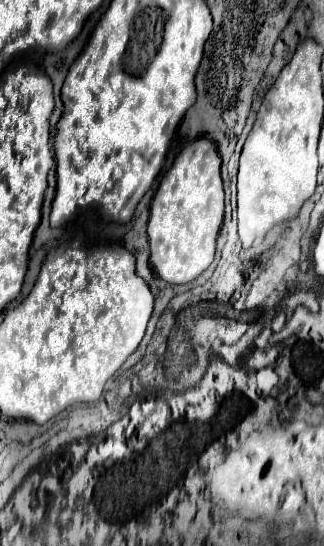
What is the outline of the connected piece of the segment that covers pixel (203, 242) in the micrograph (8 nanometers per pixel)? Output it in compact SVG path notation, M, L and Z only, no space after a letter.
M199 137L181 149L171 169L159 183L149 215L149 247L155 273L169 285L195 281L213 261L215 239L223 221L221 157L215 141Z

